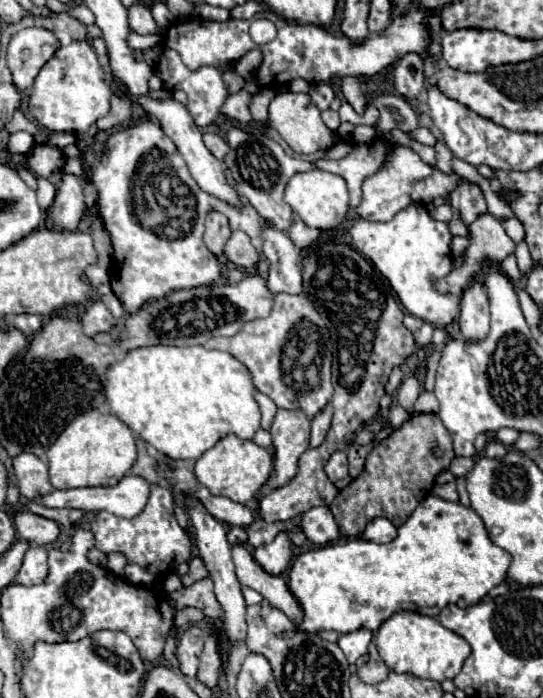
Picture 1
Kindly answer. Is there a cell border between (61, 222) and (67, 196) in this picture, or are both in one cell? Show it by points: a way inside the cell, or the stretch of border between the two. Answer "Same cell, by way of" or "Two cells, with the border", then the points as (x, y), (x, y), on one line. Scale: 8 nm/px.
Same cell, by way of (71, 209)

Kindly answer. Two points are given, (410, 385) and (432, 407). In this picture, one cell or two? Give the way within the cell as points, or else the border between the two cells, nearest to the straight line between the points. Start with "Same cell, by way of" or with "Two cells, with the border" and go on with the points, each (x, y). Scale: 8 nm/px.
Two cells, with the border (411, 414), (414, 408), (414, 403), (416, 403), (416, 399), (418, 399), (420, 393), (423, 390)

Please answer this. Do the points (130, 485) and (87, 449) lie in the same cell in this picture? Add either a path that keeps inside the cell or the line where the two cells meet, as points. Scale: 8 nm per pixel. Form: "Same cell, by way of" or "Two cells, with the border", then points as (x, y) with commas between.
Two cells, with the border (54, 490), (67, 491), (68, 489), (77, 489), (84, 487), (113, 487), (120, 482), (120, 479), (123, 479), (127, 474), (129, 474)

